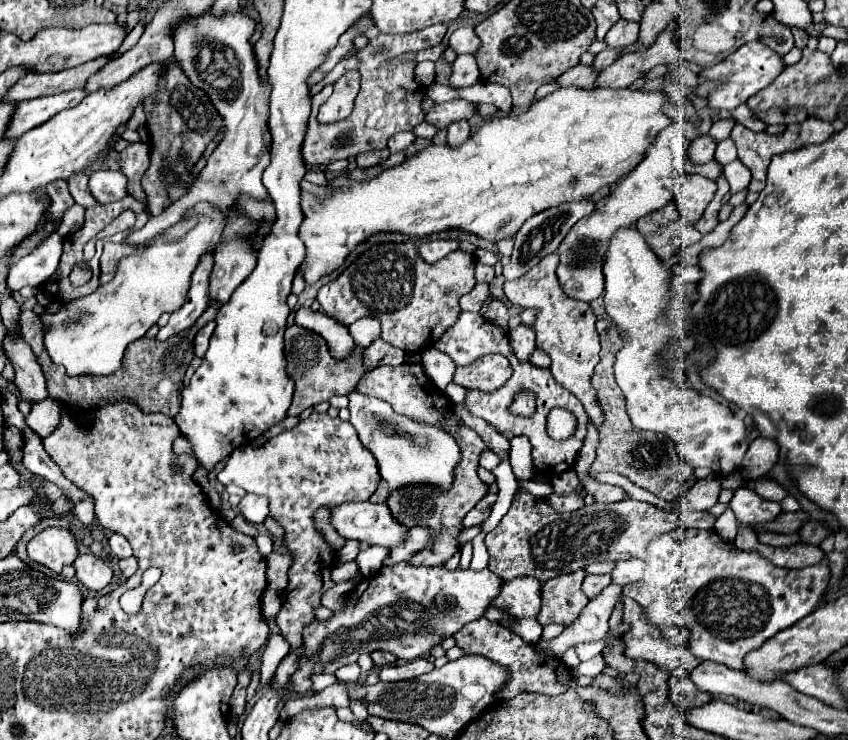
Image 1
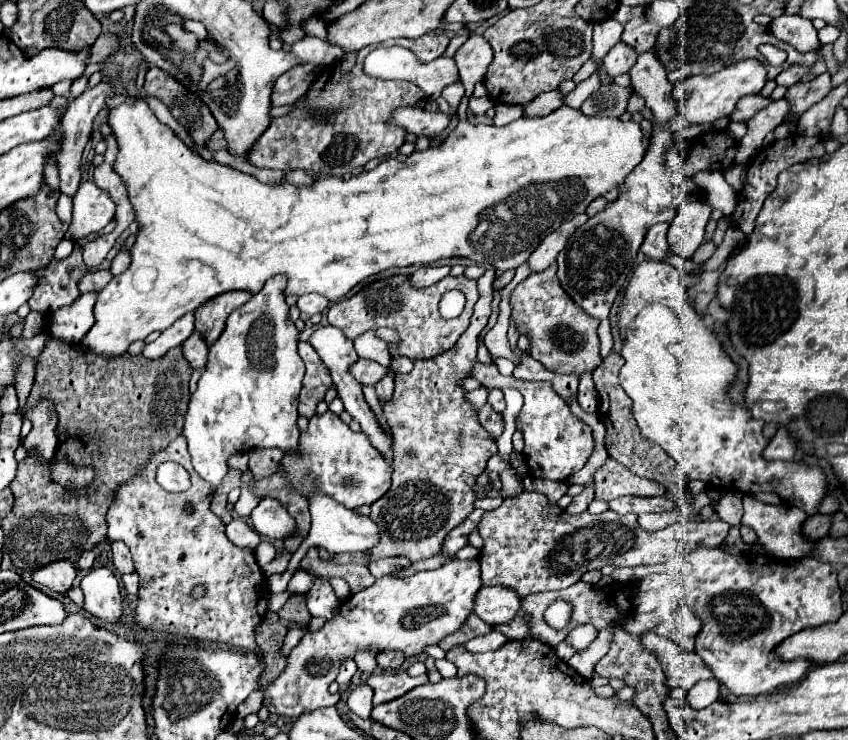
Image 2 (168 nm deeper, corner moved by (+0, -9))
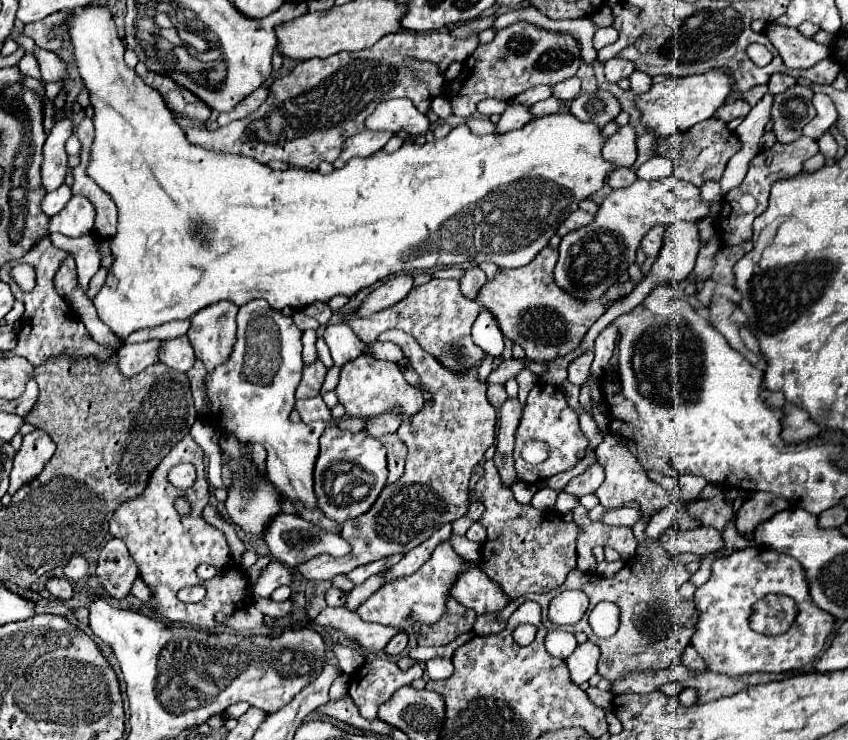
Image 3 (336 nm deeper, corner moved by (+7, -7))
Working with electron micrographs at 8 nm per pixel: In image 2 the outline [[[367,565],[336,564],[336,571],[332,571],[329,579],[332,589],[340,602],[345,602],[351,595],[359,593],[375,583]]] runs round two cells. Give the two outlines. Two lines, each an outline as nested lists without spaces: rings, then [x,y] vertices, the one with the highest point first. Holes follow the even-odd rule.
[[[336,564],[336,571],[332,571],[332,577],[344,579],[348,583],[352,595],[371,587],[376,581],[367,565],[361,564]]]
[[[331,577],[329,582],[340,602],[345,602],[345,599],[351,597],[351,589],[344,579],[341,579],[341,577]]]

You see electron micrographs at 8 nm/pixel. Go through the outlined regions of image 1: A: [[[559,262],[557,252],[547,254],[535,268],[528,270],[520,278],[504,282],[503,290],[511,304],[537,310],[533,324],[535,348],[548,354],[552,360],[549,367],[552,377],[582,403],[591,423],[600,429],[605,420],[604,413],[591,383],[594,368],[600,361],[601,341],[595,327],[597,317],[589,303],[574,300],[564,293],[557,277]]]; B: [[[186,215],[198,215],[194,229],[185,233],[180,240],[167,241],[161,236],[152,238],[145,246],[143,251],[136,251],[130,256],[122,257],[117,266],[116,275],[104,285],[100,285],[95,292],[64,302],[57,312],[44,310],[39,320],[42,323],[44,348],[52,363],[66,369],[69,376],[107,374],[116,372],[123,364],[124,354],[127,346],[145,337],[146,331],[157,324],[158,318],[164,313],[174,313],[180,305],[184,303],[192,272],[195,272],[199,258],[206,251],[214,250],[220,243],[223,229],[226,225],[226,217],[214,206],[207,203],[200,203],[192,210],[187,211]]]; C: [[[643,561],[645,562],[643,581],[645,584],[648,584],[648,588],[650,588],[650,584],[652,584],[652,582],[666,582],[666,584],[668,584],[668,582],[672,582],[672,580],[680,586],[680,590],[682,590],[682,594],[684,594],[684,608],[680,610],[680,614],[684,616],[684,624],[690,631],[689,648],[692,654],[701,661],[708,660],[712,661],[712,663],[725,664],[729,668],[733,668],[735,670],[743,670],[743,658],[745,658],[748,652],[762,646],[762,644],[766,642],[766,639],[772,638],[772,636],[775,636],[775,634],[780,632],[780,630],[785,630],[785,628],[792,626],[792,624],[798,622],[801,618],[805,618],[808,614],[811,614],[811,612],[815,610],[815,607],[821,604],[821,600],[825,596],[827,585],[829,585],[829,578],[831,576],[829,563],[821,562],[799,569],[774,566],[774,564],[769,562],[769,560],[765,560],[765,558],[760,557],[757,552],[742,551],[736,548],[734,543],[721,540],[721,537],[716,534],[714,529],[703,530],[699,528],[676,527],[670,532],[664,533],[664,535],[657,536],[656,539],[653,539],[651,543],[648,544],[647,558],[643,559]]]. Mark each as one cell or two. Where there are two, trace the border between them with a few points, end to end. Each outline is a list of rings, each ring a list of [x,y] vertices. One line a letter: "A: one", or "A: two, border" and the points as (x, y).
A: one
B: one
C: one

